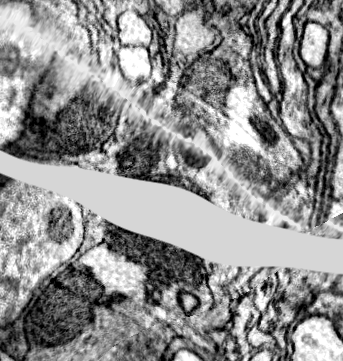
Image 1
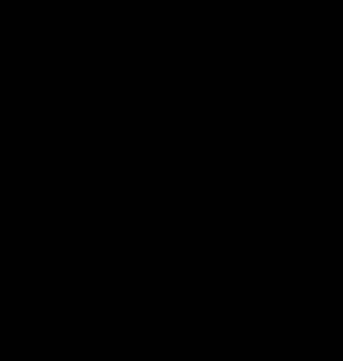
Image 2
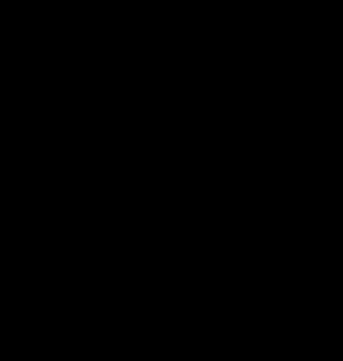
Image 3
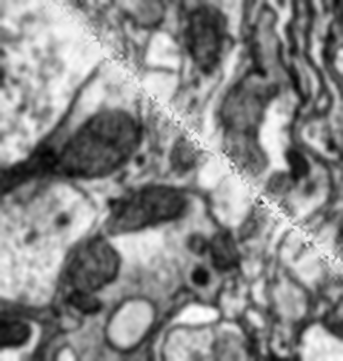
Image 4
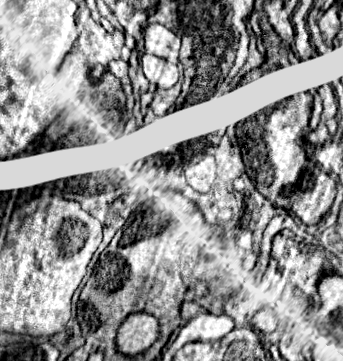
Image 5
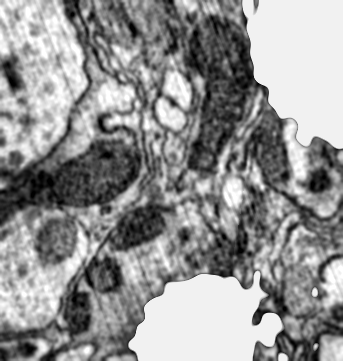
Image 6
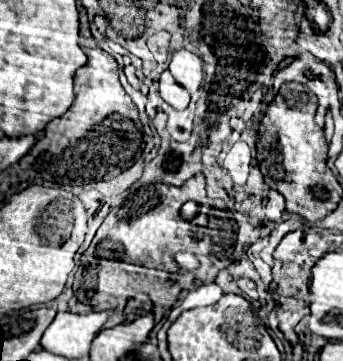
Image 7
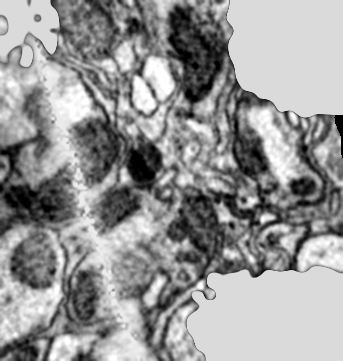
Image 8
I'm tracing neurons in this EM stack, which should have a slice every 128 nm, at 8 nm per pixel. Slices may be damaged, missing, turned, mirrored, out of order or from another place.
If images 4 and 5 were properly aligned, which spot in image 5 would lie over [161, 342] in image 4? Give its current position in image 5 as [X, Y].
[167, 358]

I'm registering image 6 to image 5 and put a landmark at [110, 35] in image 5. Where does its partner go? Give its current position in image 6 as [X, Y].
[120, 80]

